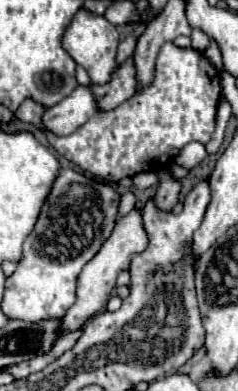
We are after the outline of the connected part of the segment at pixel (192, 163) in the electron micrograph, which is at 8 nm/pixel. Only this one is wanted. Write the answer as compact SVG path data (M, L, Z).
M191 142L191 144L187 144L187 146L177 154L175 162L181 164L183 168L187 168L187 170L193 170L205 156L207 156L205 146L203 146L201 142Z

